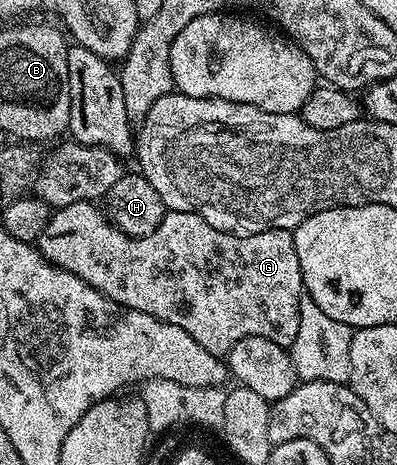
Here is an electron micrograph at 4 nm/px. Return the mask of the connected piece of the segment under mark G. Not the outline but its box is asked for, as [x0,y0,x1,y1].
[37,200,305,358]

